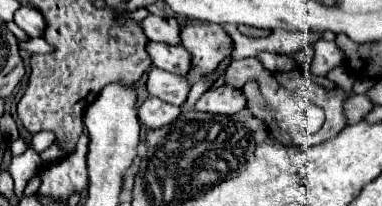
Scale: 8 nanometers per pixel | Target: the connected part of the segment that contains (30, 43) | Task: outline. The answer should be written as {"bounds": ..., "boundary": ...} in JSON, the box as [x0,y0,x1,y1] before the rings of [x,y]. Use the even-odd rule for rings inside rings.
{"bounds":[19,39,51,53],"boundary":[[[27,39],[27,41],[19,41],[19,49],[27,51],[27,53],[49,53],[51,47],[45,43],[45,39]]]}

